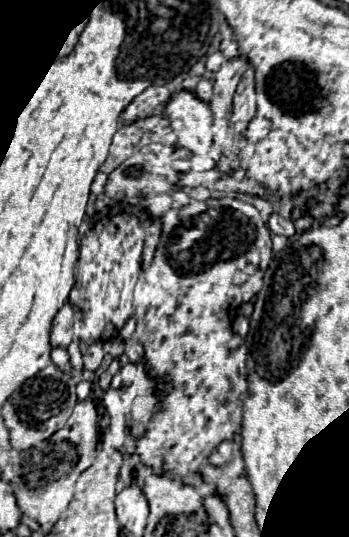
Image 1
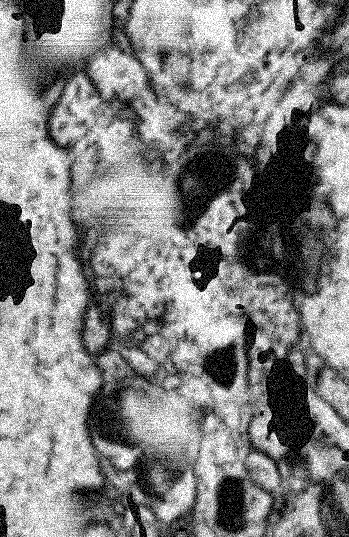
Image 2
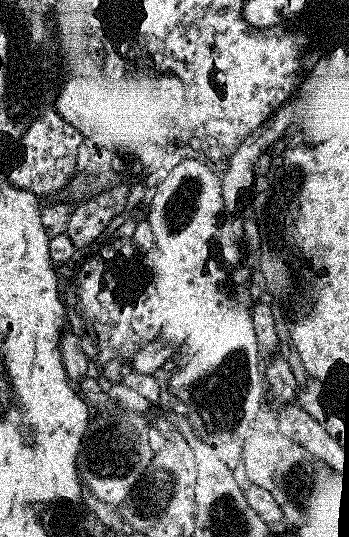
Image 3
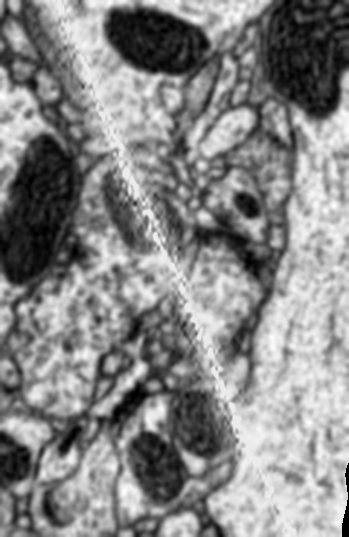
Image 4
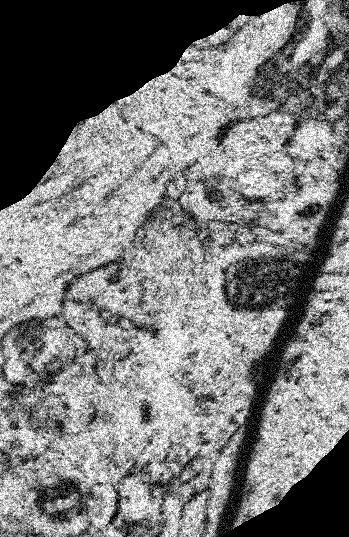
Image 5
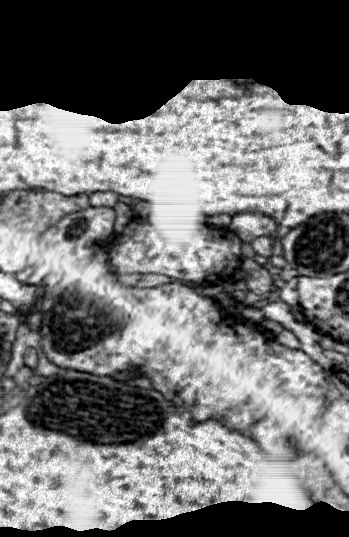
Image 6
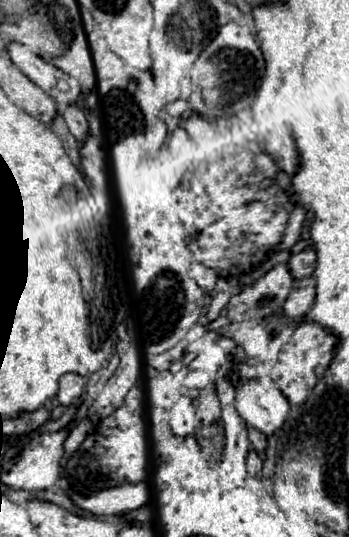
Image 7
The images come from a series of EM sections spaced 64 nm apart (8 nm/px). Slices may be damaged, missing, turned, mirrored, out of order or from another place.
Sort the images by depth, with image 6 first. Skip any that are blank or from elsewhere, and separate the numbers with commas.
6, 4, 1, 5, 2, 7, 3

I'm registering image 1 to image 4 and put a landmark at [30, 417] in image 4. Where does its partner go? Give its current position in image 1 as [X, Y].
[179, 485]

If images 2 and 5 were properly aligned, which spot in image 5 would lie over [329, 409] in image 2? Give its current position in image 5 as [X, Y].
[179, 522]

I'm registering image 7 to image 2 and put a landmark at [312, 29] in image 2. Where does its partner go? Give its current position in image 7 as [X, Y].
[109, 450]

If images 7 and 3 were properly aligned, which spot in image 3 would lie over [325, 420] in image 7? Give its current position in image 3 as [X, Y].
[23, 91]

